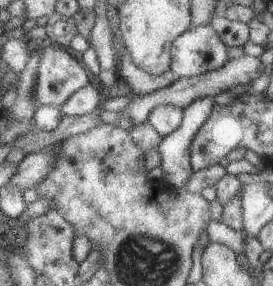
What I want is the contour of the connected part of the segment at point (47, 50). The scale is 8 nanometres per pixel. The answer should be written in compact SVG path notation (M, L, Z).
M50 41L42 43L41 66L37 78L37 92L33 100L37 108L45 105L62 107L80 90L91 84L89 70L71 52Z

